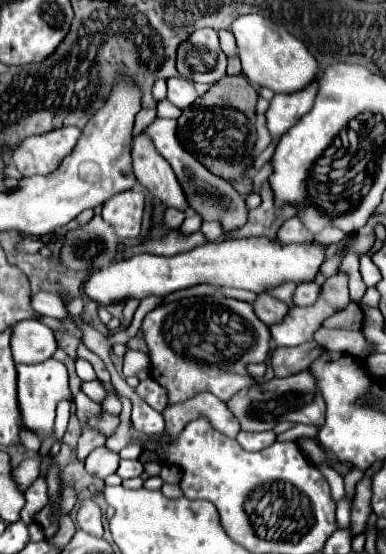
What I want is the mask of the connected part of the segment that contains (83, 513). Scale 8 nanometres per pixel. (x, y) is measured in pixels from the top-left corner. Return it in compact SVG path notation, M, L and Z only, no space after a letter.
M81 501L81 509L77 513L77 525L87 531L89 535L103 537L103 525L101 525L101 511L93 501Z

